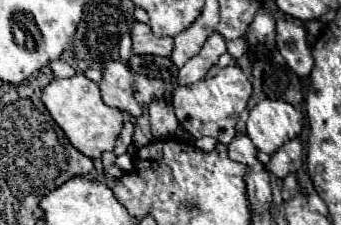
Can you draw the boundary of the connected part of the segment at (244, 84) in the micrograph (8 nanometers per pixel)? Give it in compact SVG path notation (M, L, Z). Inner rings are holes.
M228 65L216 77L202 79L198 83L192 83L186 87L178 87L172 95L172 105L174 105L174 113L180 121L180 125L192 137L200 139L204 135L210 135L216 141L228 145L236 135L238 113L244 111L250 95L252 95L252 85L250 85L248 77L242 73L242 69L238 65Z

